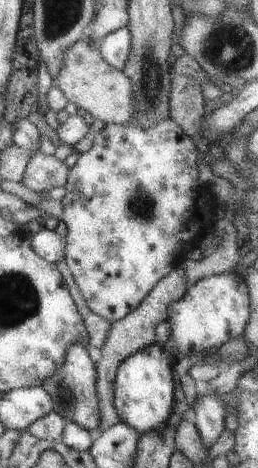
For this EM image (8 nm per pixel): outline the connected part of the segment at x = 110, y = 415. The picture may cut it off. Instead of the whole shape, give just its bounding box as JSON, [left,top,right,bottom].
[95,265,187,432]

